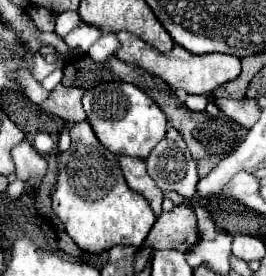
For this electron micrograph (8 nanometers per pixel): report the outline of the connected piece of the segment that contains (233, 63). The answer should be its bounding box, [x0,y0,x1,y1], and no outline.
[116,33,240,95]

